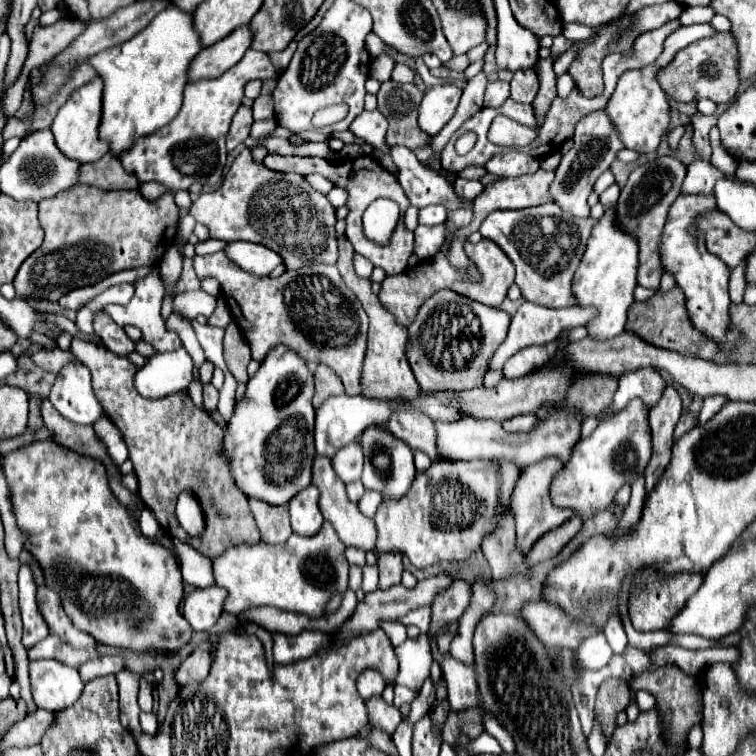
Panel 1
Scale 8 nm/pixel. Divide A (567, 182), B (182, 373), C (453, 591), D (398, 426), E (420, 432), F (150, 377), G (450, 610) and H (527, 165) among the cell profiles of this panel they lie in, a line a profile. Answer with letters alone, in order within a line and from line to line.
A
B F
C G
D E
H

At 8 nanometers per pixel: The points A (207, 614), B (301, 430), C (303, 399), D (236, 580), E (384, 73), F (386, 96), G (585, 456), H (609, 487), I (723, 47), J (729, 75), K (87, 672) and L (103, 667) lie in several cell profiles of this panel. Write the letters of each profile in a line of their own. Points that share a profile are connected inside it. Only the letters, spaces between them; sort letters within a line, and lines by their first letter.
A
B C
D
E
F
G H
I J
K L

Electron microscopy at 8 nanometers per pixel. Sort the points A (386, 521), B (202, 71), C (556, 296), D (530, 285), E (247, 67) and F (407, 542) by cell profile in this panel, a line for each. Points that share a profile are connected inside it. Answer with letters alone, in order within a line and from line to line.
A F
B
C D
E

